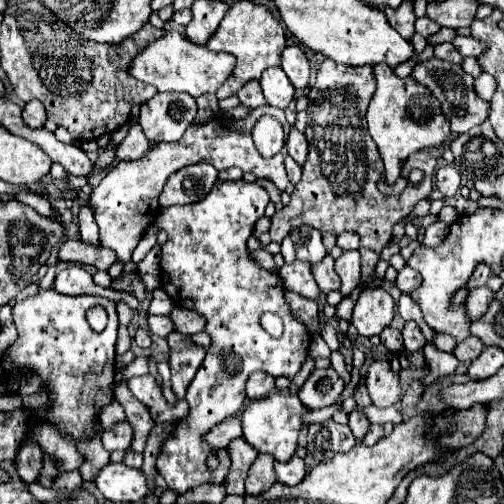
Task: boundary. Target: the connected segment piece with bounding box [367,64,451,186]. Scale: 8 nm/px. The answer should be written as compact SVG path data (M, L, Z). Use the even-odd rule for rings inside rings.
M377 64L373 70L377 88L367 108L367 130L375 140L381 160L385 164L385 180L389 186L393 186L395 180L399 178L401 160L405 160L409 154L417 150L443 144L451 136L451 130L447 118L441 112L439 102L427 88L415 84L413 80L409 80L409 76L407 78L395 76L387 64Z

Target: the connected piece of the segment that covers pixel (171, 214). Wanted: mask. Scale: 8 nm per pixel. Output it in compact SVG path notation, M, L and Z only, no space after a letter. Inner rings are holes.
M243 178L217 180L201 202L165 208L157 218L157 226L167 232L159 260L161 288L175 304L179 300L181 308L203 316L203 332L211 338L205 362L197 370L185 396L191 408L189 418L179 422L175 432L163 442L157 458L159 474L165 478L167 486L179 494L205 482L223 484L231 466L229 454L227 450L213 450L205 444L203 434L225 420L225 416L233 416L243 408L247 378L261 370L291 380L309 354L311 334L303 322L293 318L281 276L261 268L249 256L247 240L267 204L269 194L257 182L245 182ZM265 312L275 312L283 318L285 332L281 338L273 338L263 330L259 320ZM211 454L219 460L215 470L207 466Z

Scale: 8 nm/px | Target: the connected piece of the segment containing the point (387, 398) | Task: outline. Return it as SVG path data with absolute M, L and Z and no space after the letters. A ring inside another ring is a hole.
M379 360L369 366L365 376L365 386L369 390L373 406L377 408L391 408L401 398L399 378L391 372L387 360Z

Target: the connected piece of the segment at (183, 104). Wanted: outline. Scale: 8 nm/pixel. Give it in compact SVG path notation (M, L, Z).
M159 92L141 104L139 124L151 144L175 142L195 120L197 104L185 92Z

